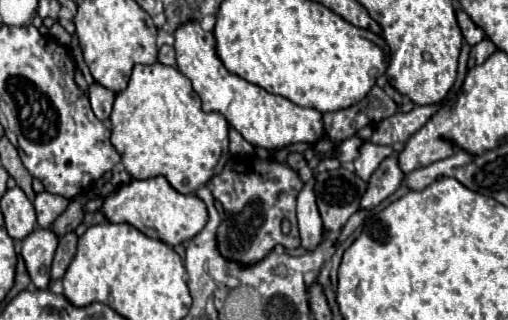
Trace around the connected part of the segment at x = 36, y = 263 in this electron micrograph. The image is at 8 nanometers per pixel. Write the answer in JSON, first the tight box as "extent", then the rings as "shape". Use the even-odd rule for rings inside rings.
{"extent":[21,229,57,289],"shape":[[[35,229],[23,239],[21,257],[37,289],[47,289],[51,281],[51,261],[57,249],[57,237],[51,229]]]}

